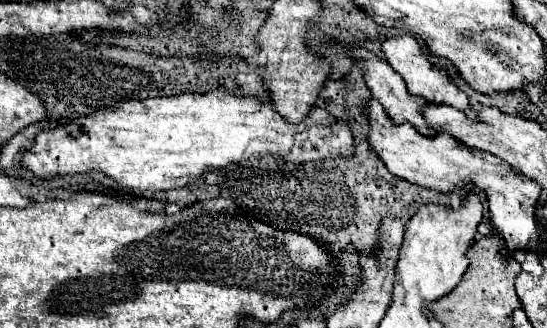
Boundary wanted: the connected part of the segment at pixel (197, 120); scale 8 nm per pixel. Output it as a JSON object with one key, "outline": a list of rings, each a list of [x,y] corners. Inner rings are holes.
{"outline":[[[226,92],[180,94],[125,100],[64,126],[36,134],[30,150],[22,152],[22,166],[40,180],[54,176],[100,172],[126,188],[170,190],[198,182],[206,170],[242,164],[248,158],[272,154],[288,162],[308,162],[350,156],[354,138],[346,122],[314,106],[304,122],[288,124],[268,102],[238,98]]]}

